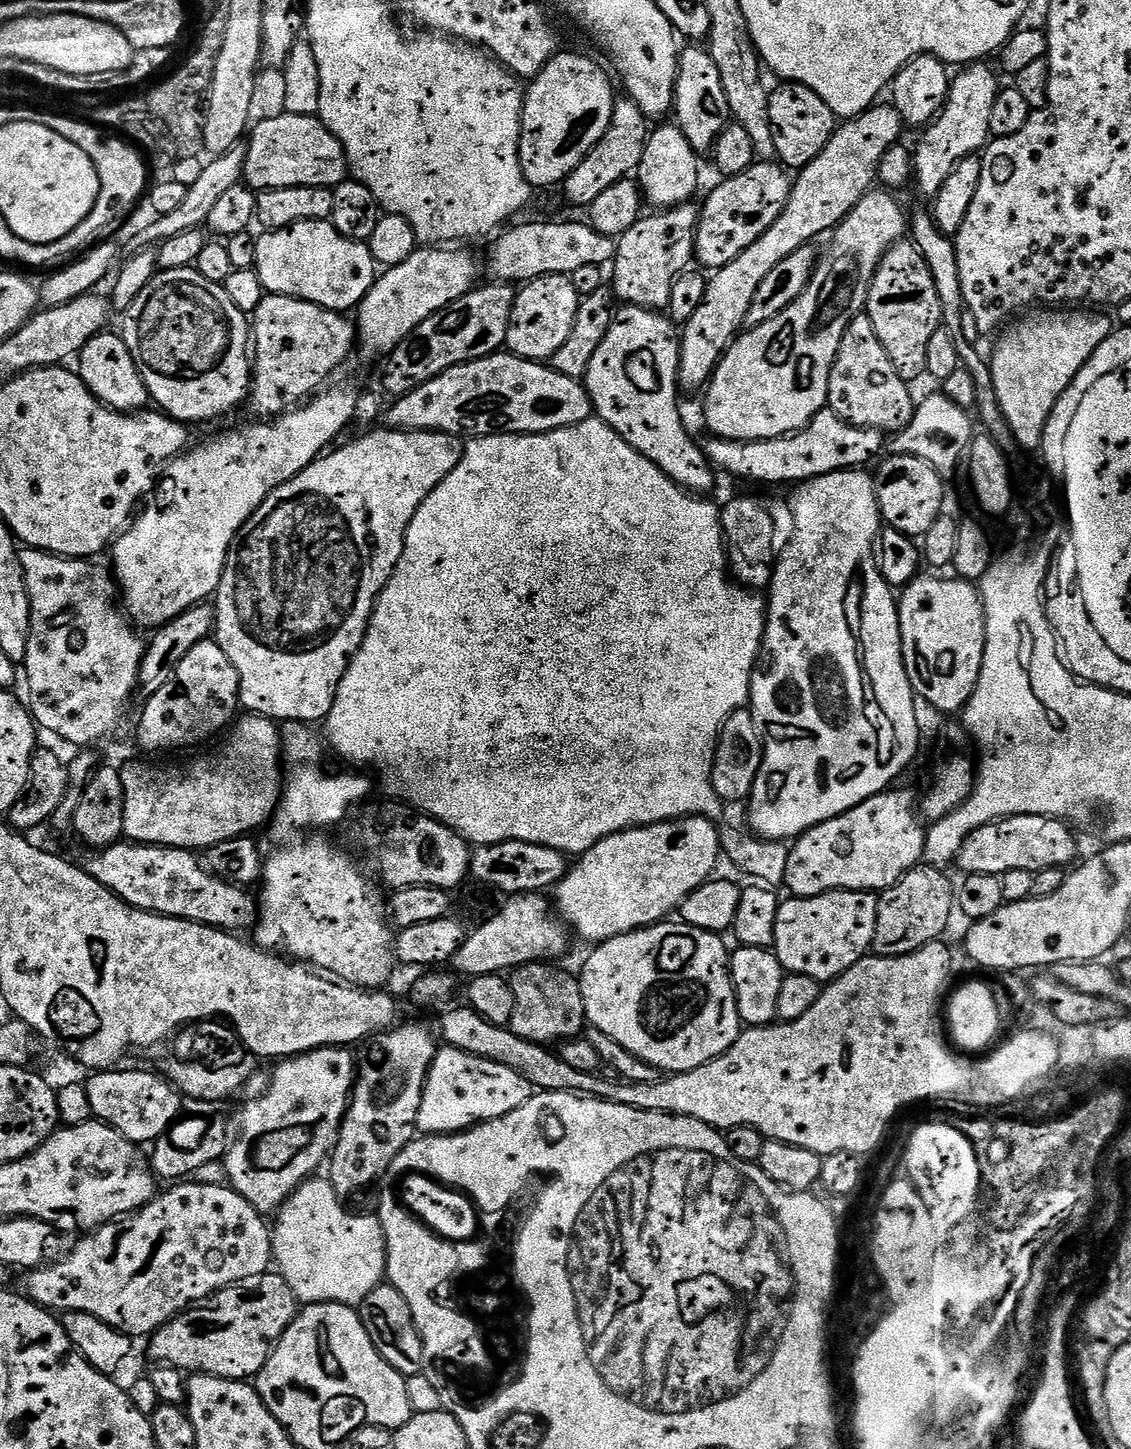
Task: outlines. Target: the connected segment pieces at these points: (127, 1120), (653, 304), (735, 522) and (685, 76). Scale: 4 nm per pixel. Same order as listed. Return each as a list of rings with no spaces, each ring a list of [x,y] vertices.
[[[100,1070],[86,1080],[92,1115],[102,1124],[108,1124],[114,1130],[118,1130],[126,1139],[137,1146],[151,1145],[158,1134],[169,1130],[175,1120],[182,1116],[180,1103],[182,1097],[163,1075],[155,1076],[152,1072],[116,1072],[120,1070]]]
[[[689,202],[681,207],[670,208],[667,210],[657,211],[654,215],[641,215],[638,222],[634,222],[634,226],[619,237],[616,245],[616,258],[610,265],[612,271],[611,291],[614,293],[617,301],[625,300],[625,305],[634,308],[646,308],[649,310],[667,309],[670,302],[670,294],[674,290],[674,282],[679,276],[689,271],[690,265],[693,263],[694,253],[696,251],[696,223],[700,220],[700,208],[695,203]]]
[[[740,496],[728,505],[723,505],[720,525],[724,527],[724,547],[728,553],[731,575],[749,589],[767,589],[772,583],[772,574],[778,559],[776,520],[772,517],[771,510],[752,496]]]
[[[700,46],[688,47],[680,53],[680,73],[676,75],[674,120],[694,151],[699,154],[711,153],[720,141],[722,133],[730,127],[734,119],[730,103],[727,102],[726,90],[720,81],[718,66],[712,61],[710,52]]]

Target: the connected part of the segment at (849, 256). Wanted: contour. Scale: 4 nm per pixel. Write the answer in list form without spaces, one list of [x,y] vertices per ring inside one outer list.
[[[883,191],[869,192],[858,202],[858,206],[854,206],[852,213],[836,225],[830,236],[832,253],[822,270],[824,276],[817,275],[808,291],[773,320],[749,327],[743,335],[733,340],[706,389],[708,401],[704,404],[704,420],[713,437],[734,440],[738,444],[753,444],[756,440],[781,440],[784,436],[803,431],[818,413],[825,411],[832,370],[838,360],[836,351],[839,348],[841,351],[852,319],[865,311],[868,288],[872,285],[872,277],[884,253],[906,236],[904,227],[908,220],[899,202],[892,197],[895,195],[891,191]]]

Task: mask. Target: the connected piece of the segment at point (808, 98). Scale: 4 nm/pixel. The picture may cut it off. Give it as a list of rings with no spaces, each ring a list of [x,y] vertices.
[[[784,82],[781,88],[768,97],[769,116],[779,163],[788,170],[805,168],[830,142],[838,127],[838,117],[814,90],[801,84]]]

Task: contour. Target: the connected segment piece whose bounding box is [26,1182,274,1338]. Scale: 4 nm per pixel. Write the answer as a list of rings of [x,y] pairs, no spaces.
[[[188,1182],[169,1187],[172,1188],[169,1192],[161,1191],[154,1201],[155,1207],[141,1208],[135,1213],[130,1220],[132,1225],[117,1240],[117,1225],[103,1224],[101,1228],[85,1235],[88,1236],[85,1240],[78,1241],[72,1253],[65,1260],[58,1261],[53,1268],[41,1266],[29,1271],[26,1289],[28,1299],[41,1308],[52,1309],[60,1314],[94,1314],[94,1318],[114,1326],[119,1332],[126,1332],[133,1338],[148,1338],[181,1312],[187,1312],[189,1308],[207,1301],[209,1296],[223,1288],[240,1286],[265,1275],[274,1264],[273,1229],[269,1221],[267,1224],[261,1212],[246,1202],[246,1198],[239,1196],[231,1186],[184,1183]]]

